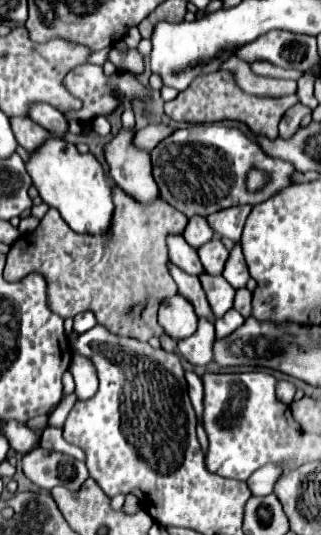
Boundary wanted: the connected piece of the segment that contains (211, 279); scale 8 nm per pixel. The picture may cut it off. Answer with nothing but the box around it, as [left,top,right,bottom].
[199,272,235,316]

